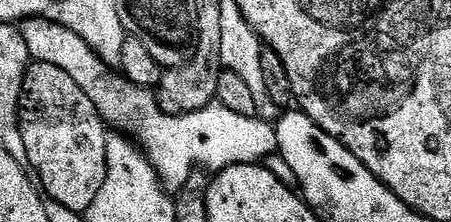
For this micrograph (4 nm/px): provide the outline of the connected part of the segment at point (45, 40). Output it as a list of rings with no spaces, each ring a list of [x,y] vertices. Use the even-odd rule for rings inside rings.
[[[25,18],[18,29],[22,40],[26,40],[29,59],[62,68],[62,72],[90,96],[105,123],[113,131],[131,138],[143,150],[169,192],[180,190],[198,168],[204,172],[219,172],[228,166],[254,166],[279,151],[276,127],[263,117],[238,116],[238,112],[230,112],[230,108],[218,101],[190,114],[167,114],[160,106],[155,89],[147,90],[129,82],[105,64],[82,36],[70,32],[70,28],[45,18]]]

